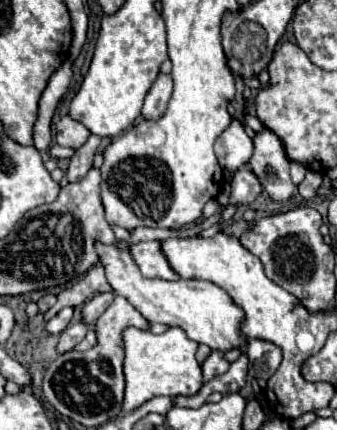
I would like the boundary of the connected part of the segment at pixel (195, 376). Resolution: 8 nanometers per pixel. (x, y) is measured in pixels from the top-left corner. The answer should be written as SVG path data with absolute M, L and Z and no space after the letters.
M138 328L124 330L124 374L126 392L122 412L128 414L154 396L194 396L202 388L202 370L196 360L198 342L190 340L182 328L170 328L164 334L152 334Z

